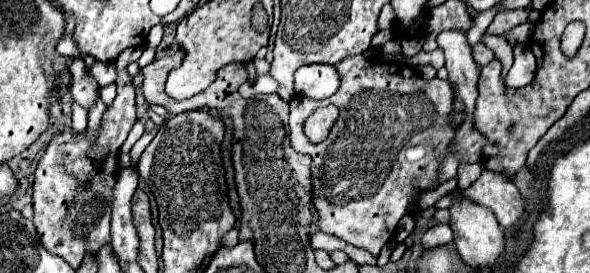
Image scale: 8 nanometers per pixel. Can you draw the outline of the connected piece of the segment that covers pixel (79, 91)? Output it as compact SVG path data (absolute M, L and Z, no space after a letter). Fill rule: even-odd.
M73 59L69 65L69 73L71 73L69 91L73 99L83 107L91 107L93 101L97 99L99 85L87 75L87 65L81 59Z

